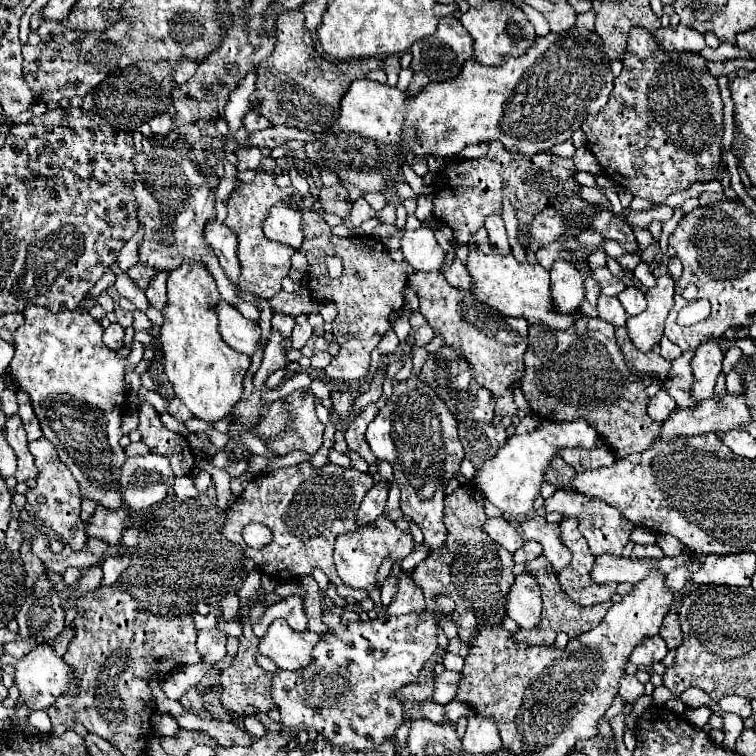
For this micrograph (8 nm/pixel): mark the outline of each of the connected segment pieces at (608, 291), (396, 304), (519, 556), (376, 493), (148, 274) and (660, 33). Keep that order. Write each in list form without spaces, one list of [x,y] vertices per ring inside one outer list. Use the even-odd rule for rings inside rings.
[[[606,266],[596,268],[592,272],[592,276],[602,284],[602,294],[606,294],[606,296],[618,296],[626,288],[626,284],[622,282],[622,278],[616,276],[616,274],[612,274]]]
[[[310,210],[304,212],[302,230],[314,250],[308,274],[312,298],[318,302],[332,300],[340,308],[340,314],[332,324],[332,332],[340,344],[340,356],[332,358],[326,366],[326,376],[338,382],[358,382],[368,374],[370,352],[378,346],[384,333],[392,328],[392,312],[398,312],[404,306],[406,262],[394,262],[384,244],[376,238],[336,238],[330,234],[330,226],[322,222],[322,216]],[[326,256],[338,256],[342,260],[344,272],[340,278],[332,278],[328,274]]]
[[[526,542],[520,550],[514,552],[514,562],[516,564],[528,564],[538,556],[542,556],[542,546],[538,542]]]
[[[380,480],[378,484],[374,484],[370,488],[370,492],[366,494],[366,498],[362,500],[362,506],[358,510],[358,524],[368,524],[370,520],[376,520],[378,516],[384,514],[384,506],[386,506],[386,498],[388,498],[388,490],[390,490],[390,482]]]
[[[138,262],[138,264],[134,264],[126,274],[130,276],[130,280],[132,280],[138,288],[146,290],[148,284],[150,284],[150,280],[152,280],[152,276],[156,274],[156,270],[154,270],[152,266],[146,266],[146,264]]]
[[[668,26],[668,28],[658,28],[654,32],[654,40],[664,50],[686,50],[686,52],[700,52],[706,48],[704,36],[698,34],[698,30],[690,30],[688,26]]]

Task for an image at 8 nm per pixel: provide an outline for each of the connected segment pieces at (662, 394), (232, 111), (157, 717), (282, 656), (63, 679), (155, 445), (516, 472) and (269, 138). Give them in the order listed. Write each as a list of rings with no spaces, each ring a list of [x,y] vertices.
[[[660,390],[654,398],[650,398],[650,404],[648,404],[650,418],[664,422],[674,410],[676,410],[676,400],[666,390]]]
[[[256,68],[248,70],[246,78],[242,78],[242,82],[238,82],[238,86],[232,90],[230,94],[230,100],[226,104],[226,110],[224,110],[224,118],[228,122],[228,128],[230,128],[230,138],[244,126],[244,116],[250,112],[250,94],[254,92],[256,88]]]
[[[162,712],[152,714],[152,728],[158,736],[174,736],[178,732],[176,720],[168,714],[162,714]]]
[[[278,618],[270,624],[270,630],[266,630],[264,638],[260,638],[258,650],[260,654],[274,660],[282,670],[298,670],[308,666],[310,650],[316,646],[318,638],[320,634],[310,630],[292,630],[286,620]]]
[[[46,642],[38,644],[32,652],[28,652],[22,660],[18,660],[14,664],[14,684],[20,690],[20,698],[14,708],[24,706],[28,712],[48,710],[56,702],[56,698],[66,692],[70,682],[74,682],[70,666],[66,666],[66,662],[54,652],[54,648],[50,644],[46,644]]]
[[[148,402],[140,404],[138,416],[140,416],[138,432],[142,434],[142,442],[148,444],[150,452],[170,458],[172,470],[176,476],[190,474],[190,470],[194,468],[194,454],[192,454],[186,438],[168,430],[162,424],[160,414]]]
[[[544,420],[534,432],[524,436],[512,436],[506,440],[506,444],[498,450],[498,454],[484,462],[484,466],[476,474],[476,482],[480,484],[482,494],[504,514],[510,518],[526,516],[532,510],[534,500],[540,496],[542,482],[546,480],[546,470],[550,468],[550,462],[560,454],[564,448],[584,448],[594,450],[596,448],[596,430],[586,420],[574,420],[574,422],[548,422]]]
[[[272,126],[268,130],[262,130],[258,134],[252,134],[248,138],[248,146],[258,146],[258,148],[276,148],[284,146],[288,140],[300,140],[300,142],[312,142],[314,134],[310,130],[298,130],[290,126]]]

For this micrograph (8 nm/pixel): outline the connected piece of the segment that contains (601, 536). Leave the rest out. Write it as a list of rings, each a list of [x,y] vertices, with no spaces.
[[[556,490],[550,498],[546,498],[546,504],[544,504],[544,510],[546,512],[560,512],[562,516],[570,516],[570,518],[578,518],[580,522],[580,532],[584,534],[584,538],[588,540],[588,546],[590,546],[590,552],[594,556],[602,556],[602,554],[610,554],[610,556],[620,556],[622,554],[622,548],[626,546],[626,542],[630,540],[630,532],[634,530],[634,524],[628,522],[626,518],[622,518],[622,514],[598,500],[598,498],[588,498],[584,494],[578,494],[578,492],[568,492],[568,490]]]

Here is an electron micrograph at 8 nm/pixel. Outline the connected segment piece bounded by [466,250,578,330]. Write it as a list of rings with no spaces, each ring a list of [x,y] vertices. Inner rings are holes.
[[[472,250],[468,254],[466,268],[472,276],[472,294],[486,302],[490,308],[498,310],[506,316],[520,316],[528,324],[542,324],[550,326],[552,330],[566,330],[570,328],[578,316],[574,314],[562,314],[554,308],[552,294],[550,294],[550,274],[540,264],[518,264],[512,254],[498,256],[498,254],[482,254],[480,250]]]

